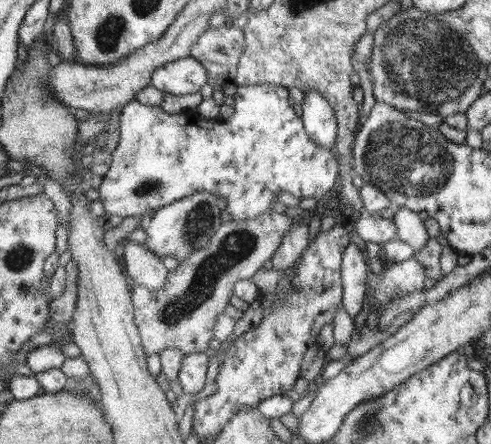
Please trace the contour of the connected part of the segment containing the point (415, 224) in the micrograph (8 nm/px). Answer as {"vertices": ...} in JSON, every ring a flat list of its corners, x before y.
{"vertices":[[407,208,397,210,392,220,397,227,397,239,413,248,415,253,421,251,431,239,418,214]]}

